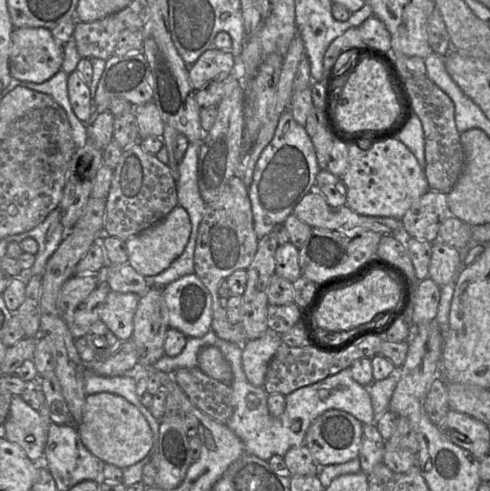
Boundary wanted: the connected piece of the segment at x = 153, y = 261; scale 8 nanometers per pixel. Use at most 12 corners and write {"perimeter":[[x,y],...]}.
{"perimeter":[[177,205],[125,241],[128,263],[158,275],[183,253],[190,217]]}

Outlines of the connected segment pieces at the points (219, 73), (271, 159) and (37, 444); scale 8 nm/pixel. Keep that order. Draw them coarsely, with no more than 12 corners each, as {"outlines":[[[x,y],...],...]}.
{"outlines":[[[212,48],[188,67],[195,91],[237,70],[231,52]],[[284,111],[248,188],[258,239],[317,191],[315,148]],[[21,395],[4,426],[34,463],[42,463],[47,429]]]}

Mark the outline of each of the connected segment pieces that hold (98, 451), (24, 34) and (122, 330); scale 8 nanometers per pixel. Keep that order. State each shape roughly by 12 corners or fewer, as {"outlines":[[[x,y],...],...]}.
{"outlines":[[[110,392],[86,396],[81,441],[121,469],[142,460],[153,433]],[[44,27],[14,28],[9,71],[43,83],[63,45]],[[111,290],[100,320],[120,341],[132,338],[140,296]]]}

